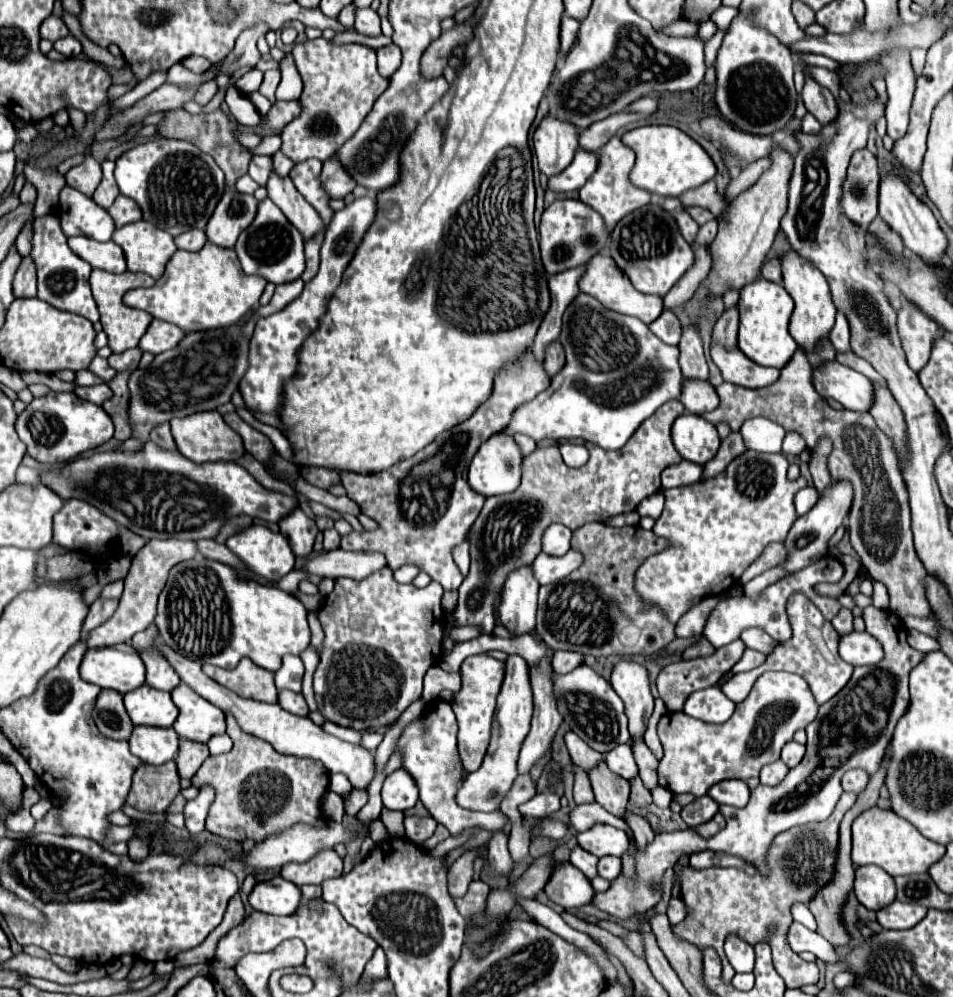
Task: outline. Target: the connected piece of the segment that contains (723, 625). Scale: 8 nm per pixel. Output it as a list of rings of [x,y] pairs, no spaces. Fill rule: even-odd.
[[[827,554],[827,556],[823,556],[819,562],[811,564],[809,568],[805,568],[805,570],[793,574],[793,576],[787,576],[787,578],[783,578],[783,580],[771,584],[771,586],[767,586],[765,592],[761,594],[761,598],[759,598],[757,602],[749,600],[747,596],[721,600],[719,606],[717,606],[717,608],[713,610],[713,614],[709,616],[709,622],[707,622],[705,630],[703,630],[703,636],[705,636],[715,648],[721,648],[721,646],[725,646],[725,644],[737,640],[743,628],[759,626],[759,628],[763,628],[775,642],[785,642],[785,640],[789,640],[791,634],[793,634],[789,616],[787,616],[787,612],[785,612],[785,602],[789,600],[789,596],[793,596],[793,594],[797,594],[797,592],[799,592],[799,594],[805,594],[805,596],[821,610],[821,614],[825,616],[825,620],[831,620],[831,618],[839,612],[841,604],[839,604],[835,598],[825,598],[825,596],[815,594],[813,586],[819,584],[819,582],[831,582],[831,584],[833,584],[833,582],[839,582],[839,580],[843,578],[843,574],[845,574],[843,564],[841,564],[837,558],[833,558],[833,556]]]

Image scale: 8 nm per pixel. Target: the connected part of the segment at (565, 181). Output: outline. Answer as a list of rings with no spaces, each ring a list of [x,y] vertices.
[[[577,148],[573,162],[561,174],[549,178],[547,190],[559,192],[559,194],[579,190],[589,180],[589,176],[595,172],[595,168],[597,168],[597,154]]]

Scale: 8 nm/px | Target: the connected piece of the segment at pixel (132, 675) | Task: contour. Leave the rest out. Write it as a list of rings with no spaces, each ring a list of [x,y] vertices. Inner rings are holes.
[[[131,644],[87,650],[81,662],[81,676],[99,688],[111,688],[127,694],[145,684],[145,666]]]

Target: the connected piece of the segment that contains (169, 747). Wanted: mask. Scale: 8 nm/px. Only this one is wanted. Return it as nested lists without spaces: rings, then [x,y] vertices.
[[[135,726],[129,738],[131,754],[141,758],[145,764],[165,764],[175,760],[179,752],[179,736],[173,728]]]

